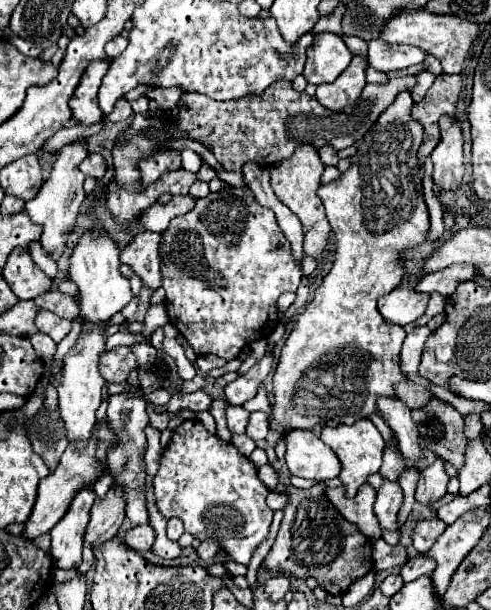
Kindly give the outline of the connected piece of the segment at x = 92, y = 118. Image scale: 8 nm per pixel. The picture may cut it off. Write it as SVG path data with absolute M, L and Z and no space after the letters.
M97 59L91 61L81 77L81 83L77 85L69 105L73 109L73 117L77 117L81 121L81 125L93 125L99 123L103 117L103 111L99 109L97 103L97 91L101 87L101 79L107 73L109 67L109 59Z

